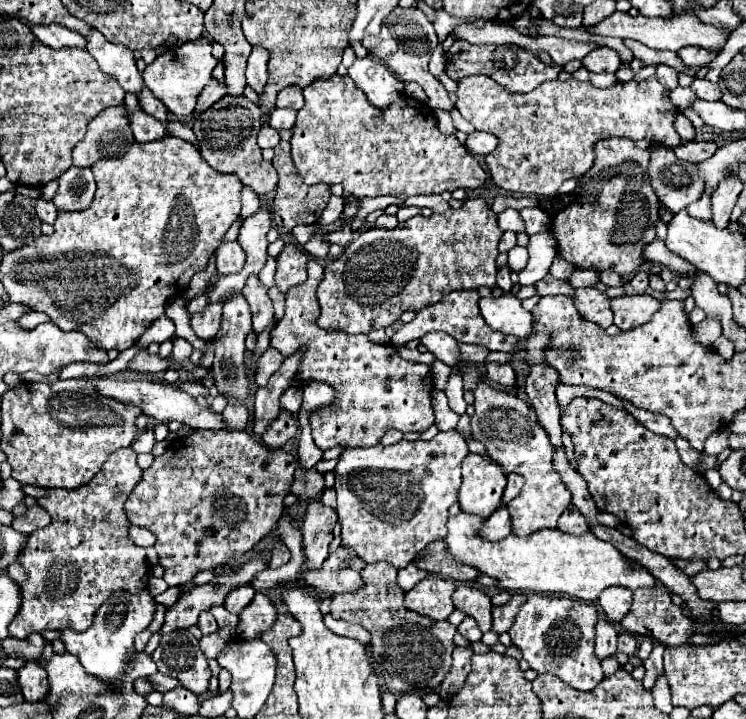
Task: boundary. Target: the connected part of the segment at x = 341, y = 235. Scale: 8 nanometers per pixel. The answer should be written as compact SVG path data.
M345 226L345 228L339 228L337 232L331 232L329 236L327 236L327 240L331 242L331 244L339 244L339 246L349 246L351 242L353 242L353 232L351 232L351 228L349 226Z

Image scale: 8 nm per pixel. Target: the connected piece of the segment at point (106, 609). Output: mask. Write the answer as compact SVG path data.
M147 590L141 596L133 596L129 592L117 592L97 610L95 622L89 630L85 632L63 630L61 640L65 644L65 650L79 658L87 674L99 678L113 690L119 690L121 680L125 676L125 668L135 662L137 650L133 638L135 634L143 632L149 626L149 622L153 620L153 610L155 610L155 600Z

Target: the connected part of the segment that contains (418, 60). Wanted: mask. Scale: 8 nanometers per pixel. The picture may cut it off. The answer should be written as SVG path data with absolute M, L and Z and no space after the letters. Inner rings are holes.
M397 6L389 14L389 18L385 18L385 26L381 26L381 32L377 36L363 38L363 46L369 50L369 54L373 54L377 60L383 60L383 64L387 68L391 68L403 82L413 80L425 90L431 108L451 110L453 104L447 96L445 86L427 70L429 58L431 58L433 50L437 48L437 44L439 44L439 40L437 40L435 28L427 20L427 16L419 8L401 8L401 6Z

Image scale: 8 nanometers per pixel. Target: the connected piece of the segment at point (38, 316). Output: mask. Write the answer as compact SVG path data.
M29 312L29 314L25 314L19 322L21 322L21 326L25 326L25 328L31 330L31 328L43 324L43 322L49 322L49 316L43 314L43 312Z

